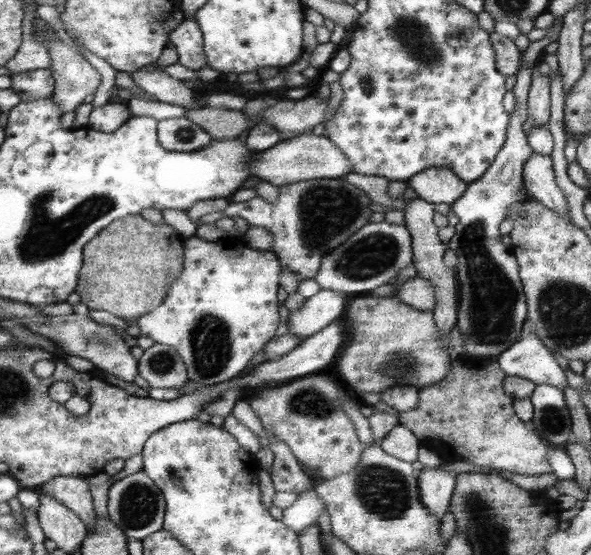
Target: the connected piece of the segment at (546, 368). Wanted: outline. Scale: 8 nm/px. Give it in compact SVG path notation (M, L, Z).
M536 332L522 337L495 360L506 376L526 379L536 386L568 387L565 371Z

